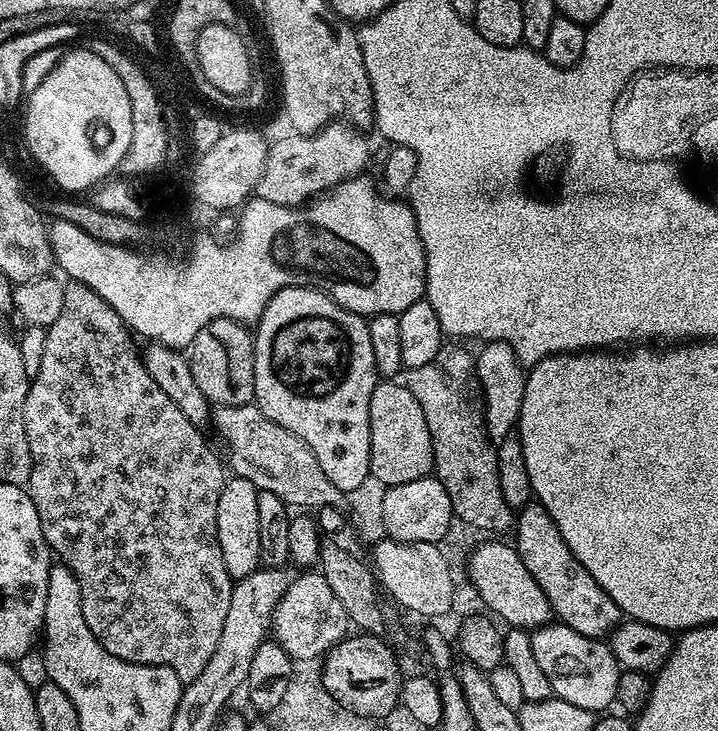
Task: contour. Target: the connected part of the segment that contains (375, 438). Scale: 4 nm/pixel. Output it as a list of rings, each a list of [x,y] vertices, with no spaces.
[[[392,378],[377,383],[374,394],[370,394],[370,475],[393,488],[402,486],[402,482],[433,475],[435,467],[430,430],[426,430],[426,418],[422,406],[418,406],[418,398],[410,394],[407,383]]]

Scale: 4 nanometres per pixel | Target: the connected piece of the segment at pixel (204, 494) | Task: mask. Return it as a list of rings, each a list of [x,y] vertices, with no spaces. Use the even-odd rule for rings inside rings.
[[[68,280],[64,284],[62,314],[58,314],[58,322],[50,325],[43,336],[44,349],[40,352],[40,365],[34,368],[24,403],[24,425],[32,455],[32,473],[26,491],[38,510],[44,541],[59,561],[78,578],[82,618],[86,618],[90,634],[98,638],[106,651],[114,654],[114,658],[122,658],[131,664],[153,664],[174,670],[181,685],[194,682],[194,678],[206,670],[206,662],[210,662],[214,650],[218,650],[218,638],[222,638],[222,625],[226,623],[226,610],[230,610],[230,594],[234,583],[232,575],[226,570],[226,562],[222,562],[222,546],[218,542],[216,525],[218,498],[222,498],[226,479],[225,465],[220,465],[219,458],[204,441],[205,433],[195,428],[187,420],[186,414],[182,414],[174,402],[170,402],[162,386],[150,378],[141,353],[138,348],[136,352],[132,345],[134,336],[128,325],[97,292],[90,290],[90,286],[77,280]]]

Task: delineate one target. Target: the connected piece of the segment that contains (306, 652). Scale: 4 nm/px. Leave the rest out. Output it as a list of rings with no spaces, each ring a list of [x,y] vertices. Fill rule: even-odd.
[[[304,570],[299,574],[301,576],[297,575],[293,579],[292,585],[278,602],[276,613],[272,615],[270,632],[275,643],[281,644],[292,655],[293,661],[312,662],[323,657],[345,639],[350,621],[342,602],[338,602],[334,590],[326,586],[326,578],[319,571]]]

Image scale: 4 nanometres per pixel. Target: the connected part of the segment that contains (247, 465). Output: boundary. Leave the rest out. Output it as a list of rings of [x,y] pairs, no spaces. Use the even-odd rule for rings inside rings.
[[[255,403],[232,407],[219,405],[213,411],[212,426],[213,429],[216,428],[230,452],[228,464],[230,468],[231,466],[233,468],[231,471],[235,475],[254,483],[260,491],[277,494],[278,498],[282,498],[284,504],[290,508],[300,506],[302,508],[299,509],[302,510],[334,508],[343,511],[347,509],[347,493],[344,493],[338,486],[334,485],[334,482],[330,481],[330,478],[327,478],[322,471],[322,466],[318,463],[318,458],[314,456],[314,452],[292,431],[288,431],[285,427],[278,426],[272,419],[266,418]]]

